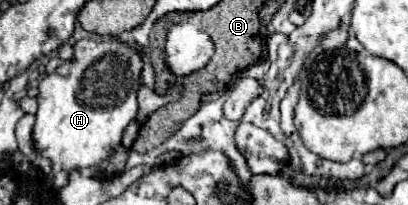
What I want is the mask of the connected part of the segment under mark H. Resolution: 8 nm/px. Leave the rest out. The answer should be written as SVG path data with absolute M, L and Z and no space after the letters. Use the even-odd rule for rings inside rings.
M82 38L74 44L74 58L62 62L62 66L58 66L52 74L46 74L40 80L34 142L38 152L50 158L54 172L58 172L58 176L54 176L54 180L48 182L50 186L66 184L66 172L70 168L94 166L104 158L108 158L120 146L124 128L132 120L136 120L136 112L138 112L136 94L142 84L142 68L144 68L144 60L130 44L118 42L116 38L108 42Z

